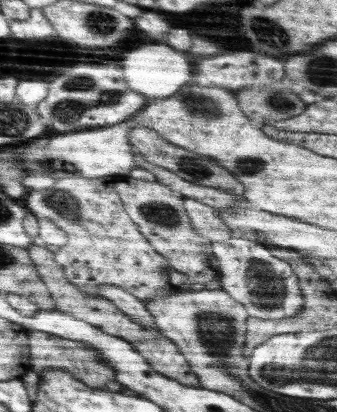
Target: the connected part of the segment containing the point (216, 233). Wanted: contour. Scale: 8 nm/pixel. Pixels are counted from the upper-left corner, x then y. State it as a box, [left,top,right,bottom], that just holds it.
[184,198,231,243]

